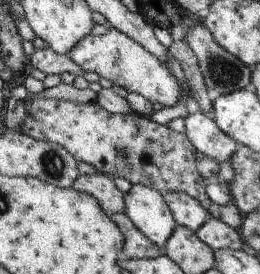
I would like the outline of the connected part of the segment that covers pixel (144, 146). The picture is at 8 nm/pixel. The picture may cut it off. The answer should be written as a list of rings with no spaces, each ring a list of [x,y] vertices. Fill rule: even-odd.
[[[30,95],[26,100],[22,128],[17,129],[19,132],[40,141],[60,144],[78,163],[87,162],[99,172],[125,178],[133,185],[149,185],[162,195],[177,191],[190,194],[209,212],[210,218],[219,219],[240,230],[244,215],[238,206],[233,202],[221,206],[207,196],[208,180],[197,171],[197,150],[185,133],[177,133],[167,125],[156,123],[149,116],[139,115],[132,110],[123,114],[107,112],[96,100],[79,103],[37,97]],[[119,150],[129,153],[129,156],[120,155]]]

